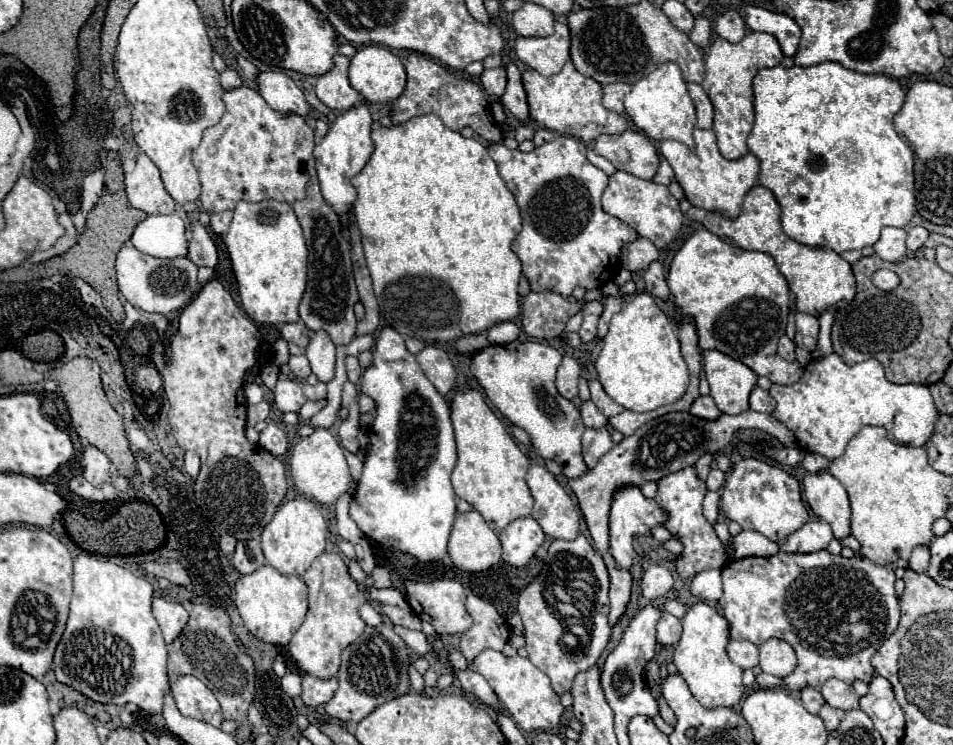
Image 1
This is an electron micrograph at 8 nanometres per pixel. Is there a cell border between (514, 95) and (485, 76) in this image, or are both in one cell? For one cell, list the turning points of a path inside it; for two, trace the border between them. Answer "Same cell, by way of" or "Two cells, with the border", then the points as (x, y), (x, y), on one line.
Two cells, with the border (499, 99), (504, 94), (507, 85), (507, 75), (504, 66)

